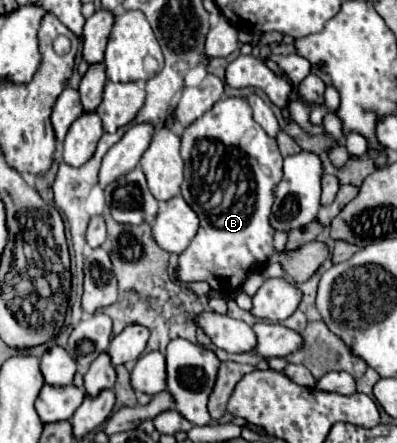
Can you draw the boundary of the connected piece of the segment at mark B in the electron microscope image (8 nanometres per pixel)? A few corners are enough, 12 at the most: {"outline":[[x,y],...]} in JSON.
{"outline":[[227,97],[185,127],[199,233],[175,279],[239,289],[275,255],[277,141]]}

